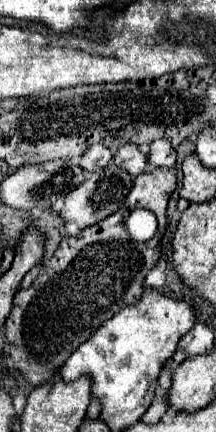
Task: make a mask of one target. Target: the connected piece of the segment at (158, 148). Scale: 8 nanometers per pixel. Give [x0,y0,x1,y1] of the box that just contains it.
[148,140,176,168]

